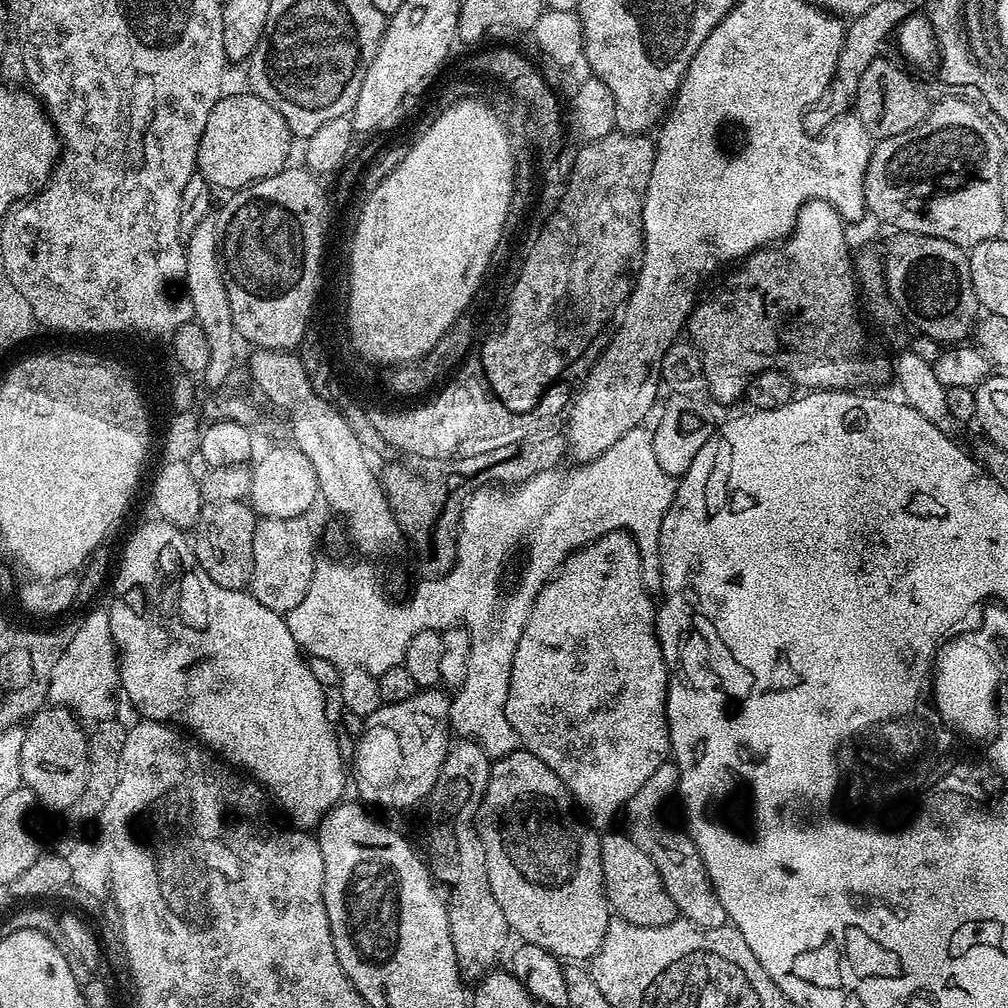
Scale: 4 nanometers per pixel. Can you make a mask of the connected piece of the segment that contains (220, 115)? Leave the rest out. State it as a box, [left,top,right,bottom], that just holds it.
[196,90,294,190]

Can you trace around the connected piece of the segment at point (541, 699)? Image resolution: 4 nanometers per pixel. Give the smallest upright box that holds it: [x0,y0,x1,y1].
[504,532,670,830]

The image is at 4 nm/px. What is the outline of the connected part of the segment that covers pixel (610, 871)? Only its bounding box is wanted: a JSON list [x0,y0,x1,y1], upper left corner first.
[600,833,679,926]

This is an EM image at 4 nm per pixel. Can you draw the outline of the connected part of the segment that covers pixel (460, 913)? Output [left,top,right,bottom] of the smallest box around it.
[402,739,510,982]

